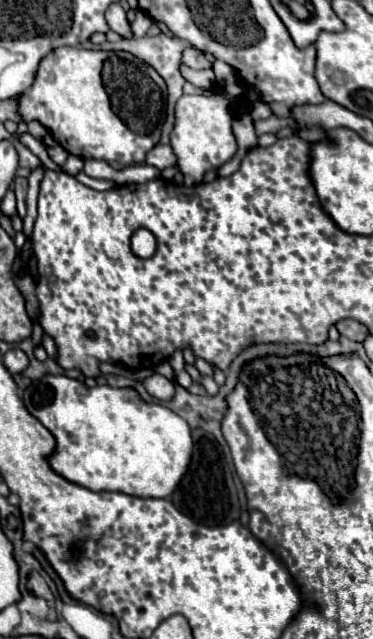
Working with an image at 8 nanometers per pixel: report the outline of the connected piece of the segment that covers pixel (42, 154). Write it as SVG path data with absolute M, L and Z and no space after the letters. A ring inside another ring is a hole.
M24 133L20 136L19 140L21 143L23 143L27 148L29 148L39 159L41 159L41 162L43 165L51 170L54 171L61 171L61 168L59 165L55 164L50 157L48 156L47 150L45 149L44 144L35 139L33 136L31 136L29 133Z

